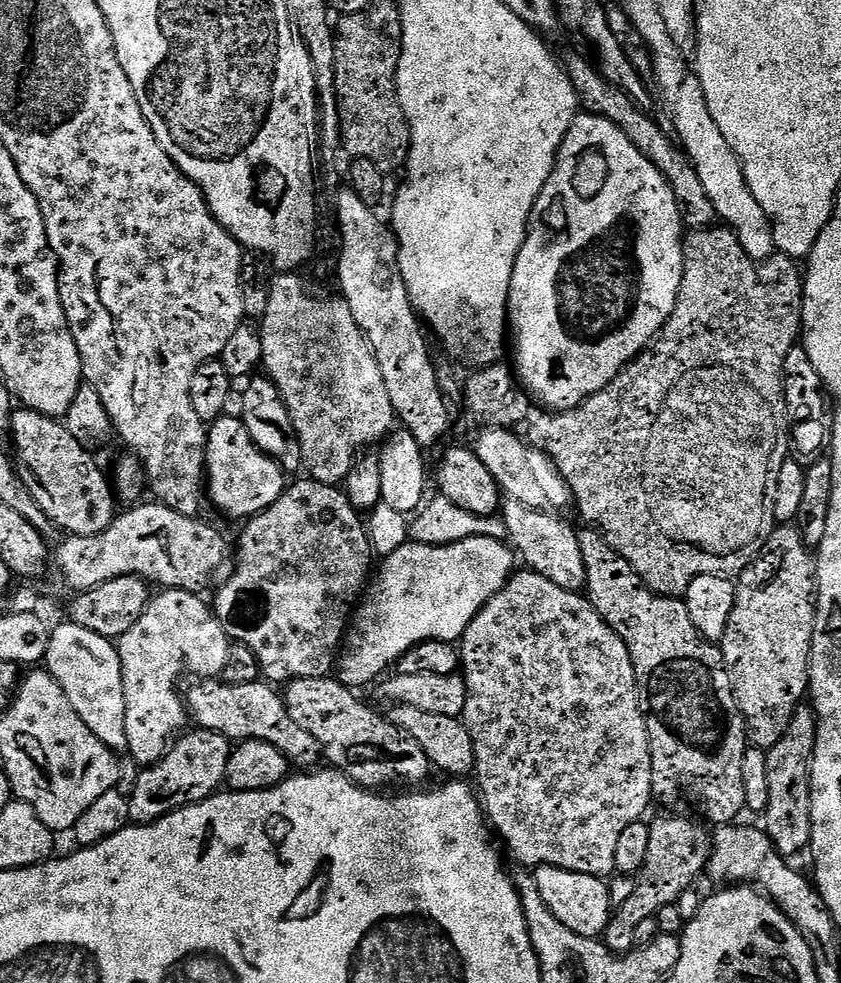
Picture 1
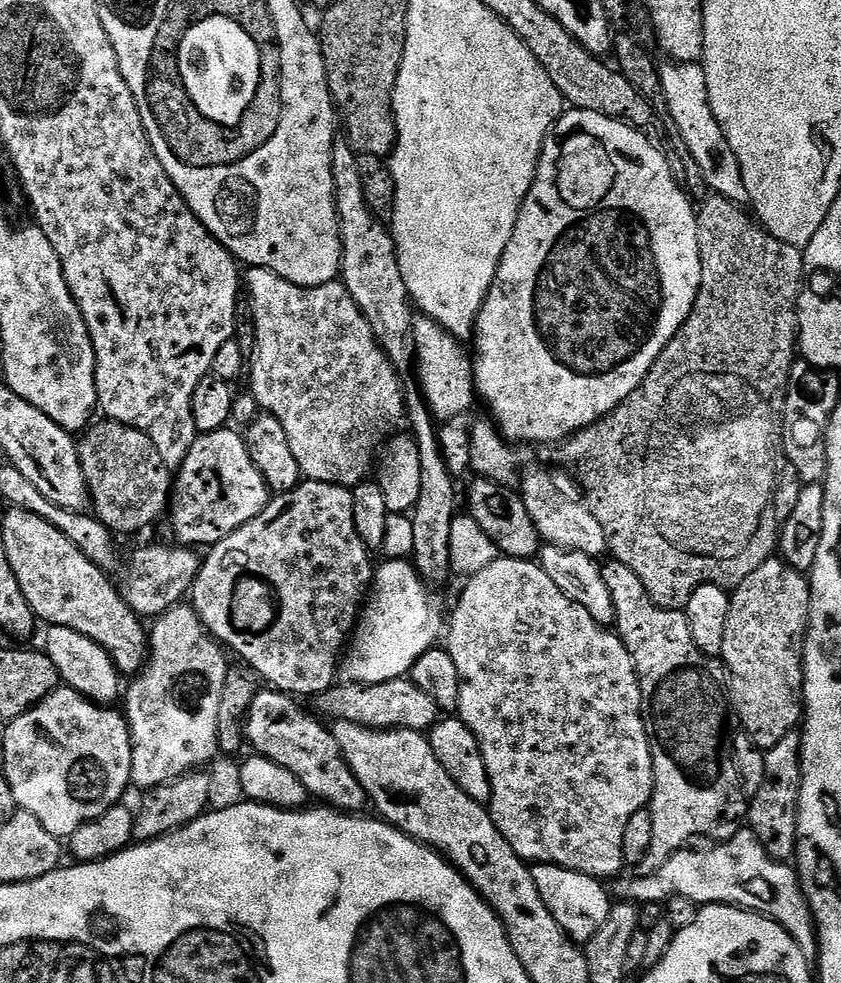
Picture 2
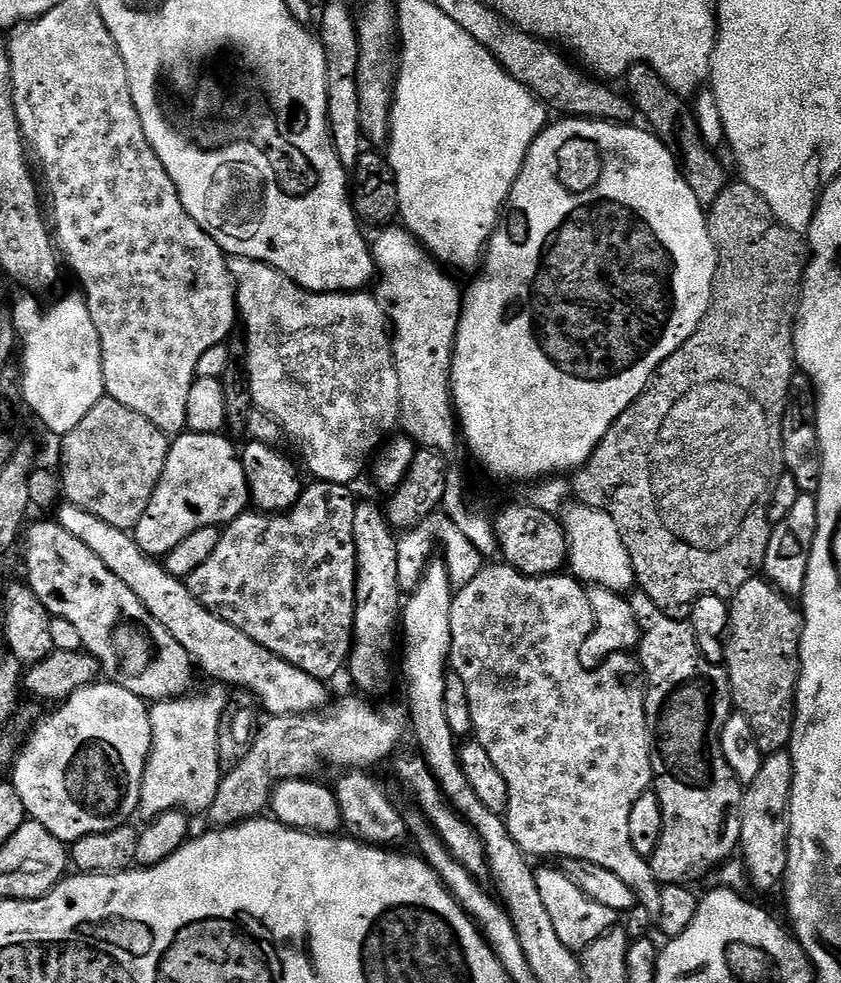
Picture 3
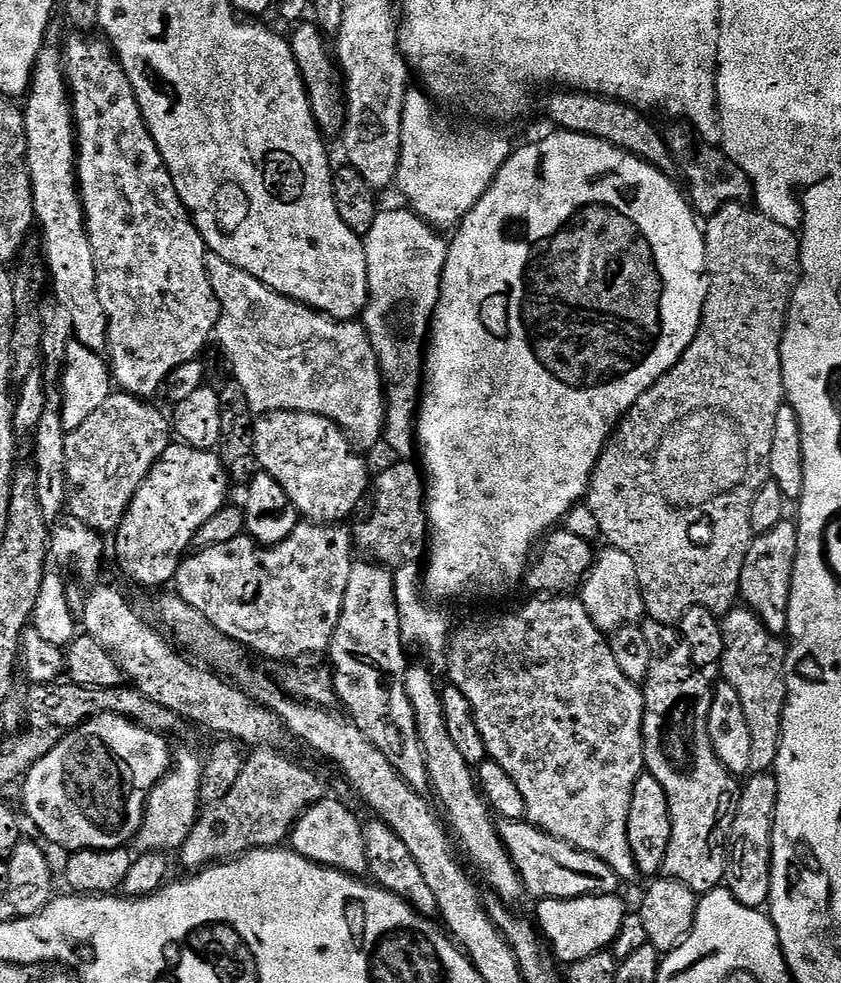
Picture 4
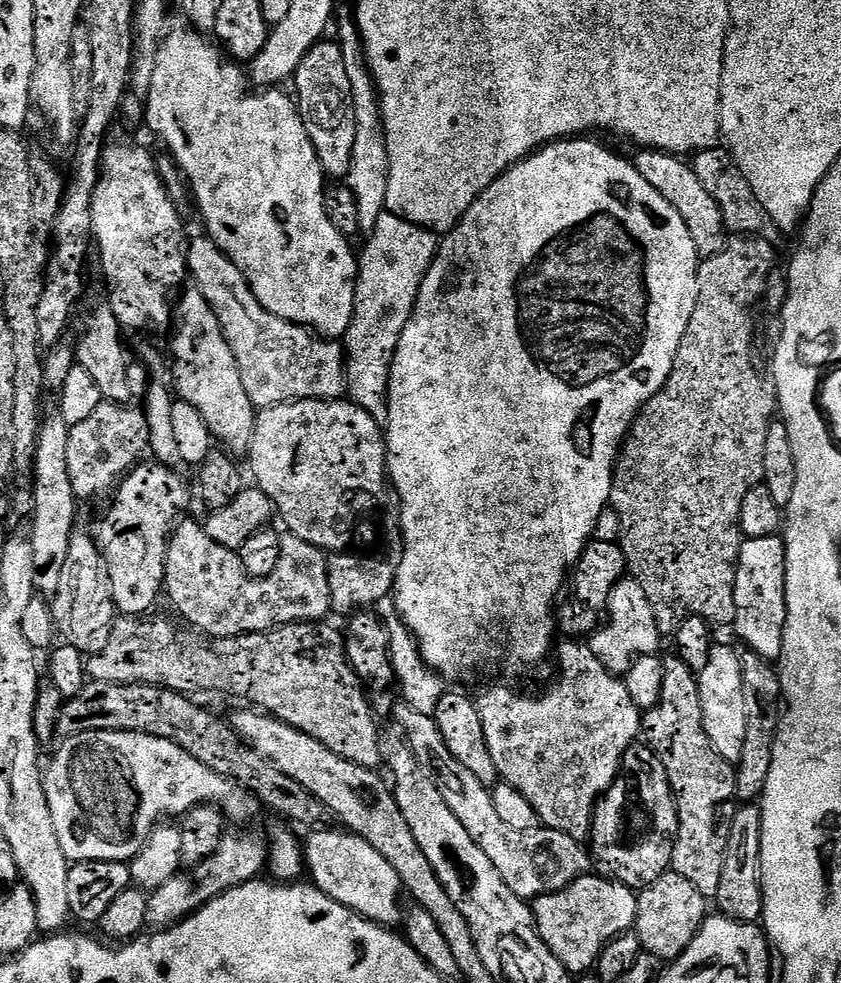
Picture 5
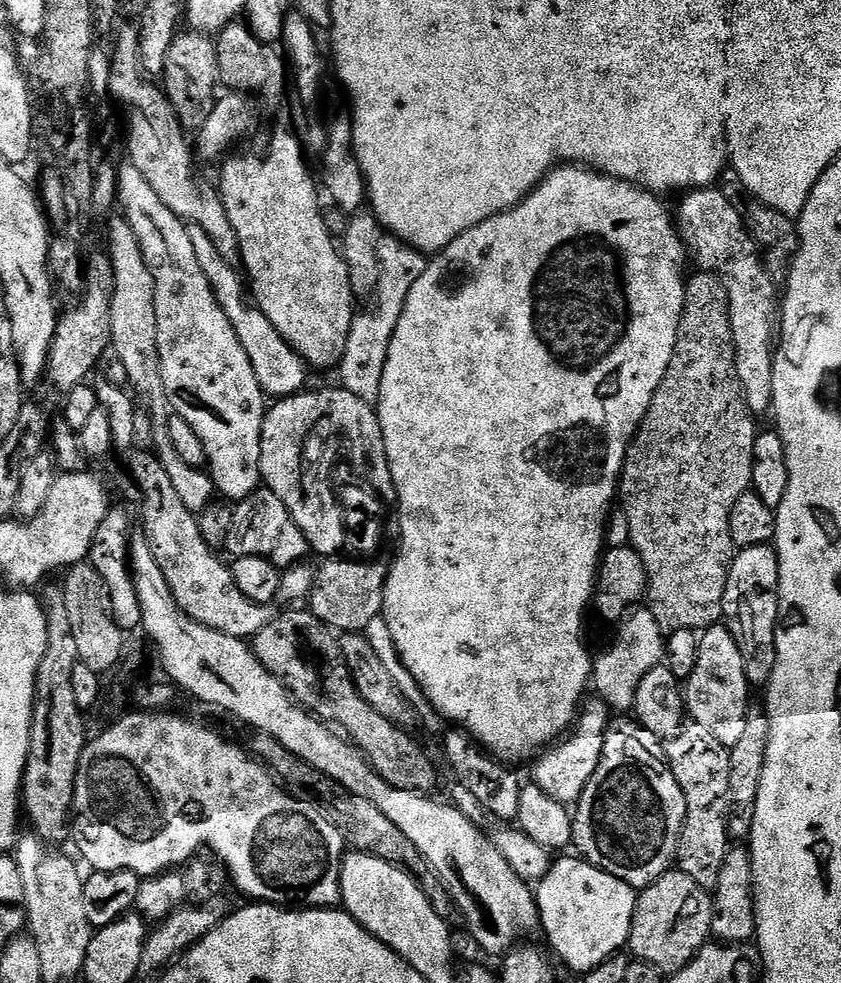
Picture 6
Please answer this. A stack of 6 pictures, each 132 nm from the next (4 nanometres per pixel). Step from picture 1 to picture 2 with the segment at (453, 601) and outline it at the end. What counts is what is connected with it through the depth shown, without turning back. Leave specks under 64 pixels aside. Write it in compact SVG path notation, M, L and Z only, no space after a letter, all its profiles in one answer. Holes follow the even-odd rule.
M385 559L384 565L375 569L372 577L371 589L361 607L359 617L355 628L352 629L352 635L341 655L340 667L338 669L338 680L342 684L377 684L378 682L390 682L391 680L403 680L409 675L414 666L414 662L418 662L418 658L422 658L422 654L426 654L426 650L437 647L439 638L446 628L446 616L440 613L440 604L432 597L433 589L416 573L416 566L411 559Z

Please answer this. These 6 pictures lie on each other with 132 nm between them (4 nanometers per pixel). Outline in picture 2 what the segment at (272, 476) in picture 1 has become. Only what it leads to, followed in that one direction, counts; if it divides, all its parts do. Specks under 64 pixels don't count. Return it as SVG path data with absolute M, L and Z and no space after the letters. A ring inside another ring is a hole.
M226 427L219 428L217 432L197 435L182 466L175 473L174 487L170 495L170 514L172 512L172 532L181 545L211 546L222 542L230 534L234 534L234 530L238 530L255 518L269 502L270 489L268 483L264 481L264 475L250 458L243 435L239 431L237 433L232 431L231 427Z

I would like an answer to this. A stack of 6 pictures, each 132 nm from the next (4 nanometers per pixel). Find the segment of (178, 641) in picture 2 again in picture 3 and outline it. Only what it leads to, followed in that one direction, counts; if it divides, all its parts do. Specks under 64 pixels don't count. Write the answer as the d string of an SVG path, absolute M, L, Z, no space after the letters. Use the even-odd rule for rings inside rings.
M212 682L205 692L193 691L191 694L178 696L176 699L162 700L153 703L150 708L150 726L153 727L153 744L145 762L144 775L140 778L139 815L151 822L167 812L207 813L214 802L214 794L218 794L218 786L222 779L218 762L218 730L222 722L224 707L229 704L229 697L224 697L225 685Z

